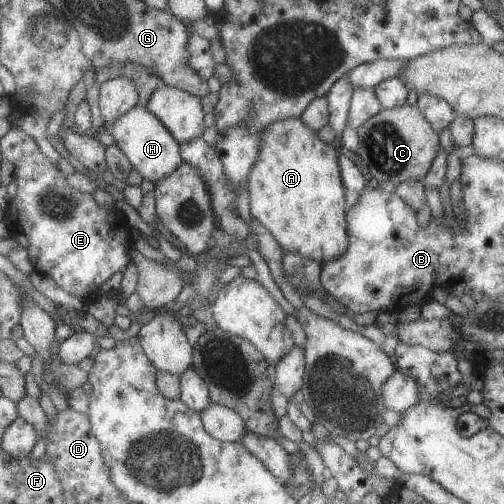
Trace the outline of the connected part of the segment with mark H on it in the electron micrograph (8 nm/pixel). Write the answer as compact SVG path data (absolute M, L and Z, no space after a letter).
M141 102L123 117L118 118L110 125L106 124L106 129L113 136L115 144L119 145L129 157L139 174L154 184L162 178L167 178L185 161L181 154L180 142L177 142L172 131Z

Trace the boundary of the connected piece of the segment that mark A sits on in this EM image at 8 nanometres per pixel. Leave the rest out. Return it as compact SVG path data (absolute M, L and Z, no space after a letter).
M291 117L274 122L265 130L260 144L260 157L249 175L251 216L258 218L289 252L318 260L321 264L343 257L350 243L348 211L345 194L347 187L342 177L339 148L327 143L303 117Z

